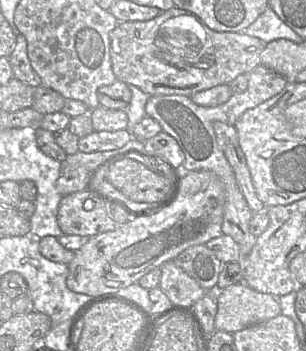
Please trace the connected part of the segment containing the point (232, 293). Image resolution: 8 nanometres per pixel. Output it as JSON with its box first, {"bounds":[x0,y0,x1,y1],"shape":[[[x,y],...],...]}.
{"bounds":[215,283,281,333],"shape":[[[245,283],[217,292],[215,329],[234,333],[281,314],[280,296],[258,292]]]}

